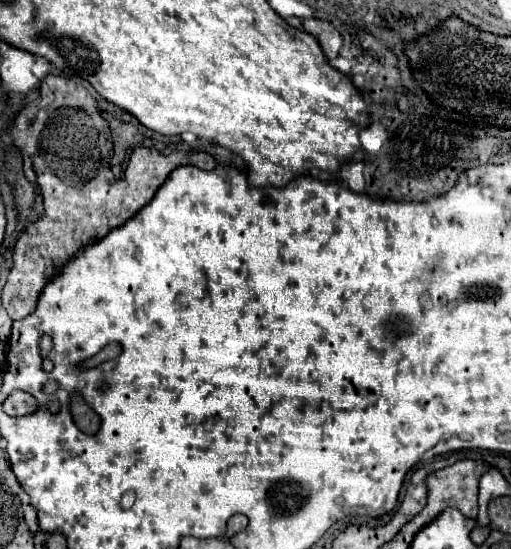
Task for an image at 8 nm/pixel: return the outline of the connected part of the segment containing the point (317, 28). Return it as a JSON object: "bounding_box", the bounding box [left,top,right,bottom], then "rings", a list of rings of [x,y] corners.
{"bounding_box":[287,17,343,59],"rings":[[[289,17],[287,23],[293,25],[295,29],[299,29],[299,31],[307,31],[307,33],[315,35],[317,41],[321,43],[323,53],[329,59],[335,59],[339,55],[343,39],[341,39],[339,31],[331,23],[321,21],[321,19],[299,19],[299,17]]]}

